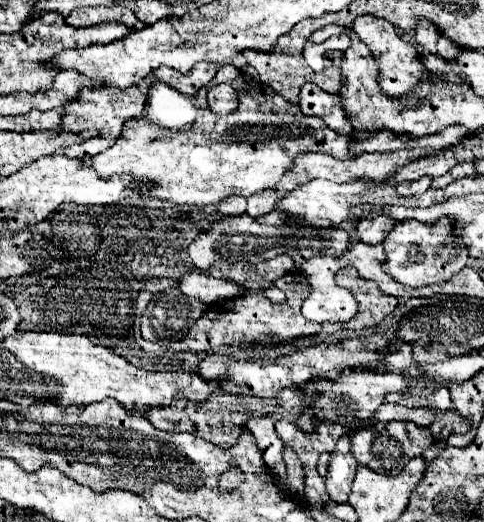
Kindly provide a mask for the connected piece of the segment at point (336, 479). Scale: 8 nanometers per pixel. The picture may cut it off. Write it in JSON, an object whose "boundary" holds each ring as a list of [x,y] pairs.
{"boundary":[[[343,435],[337,441],[335,451],[331,453],[329,473],[325,477],[327,493],[335,503],[347,503],[355,471],[357,471],[357,461],[355,457],[351,457],[351,441],[347,435]]]}

